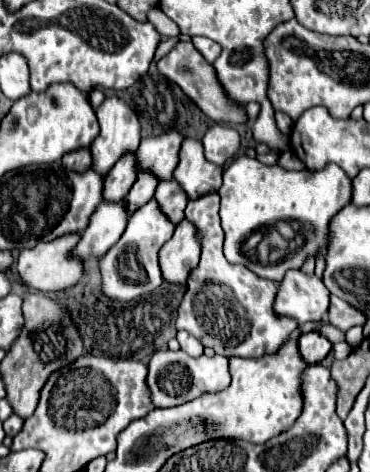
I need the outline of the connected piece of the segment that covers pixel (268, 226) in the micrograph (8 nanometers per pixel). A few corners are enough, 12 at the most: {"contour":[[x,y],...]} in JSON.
{"contour":[[237,156],[219,196],[225,258],[279,284],[325,254],[351,202],[337,164]]}

